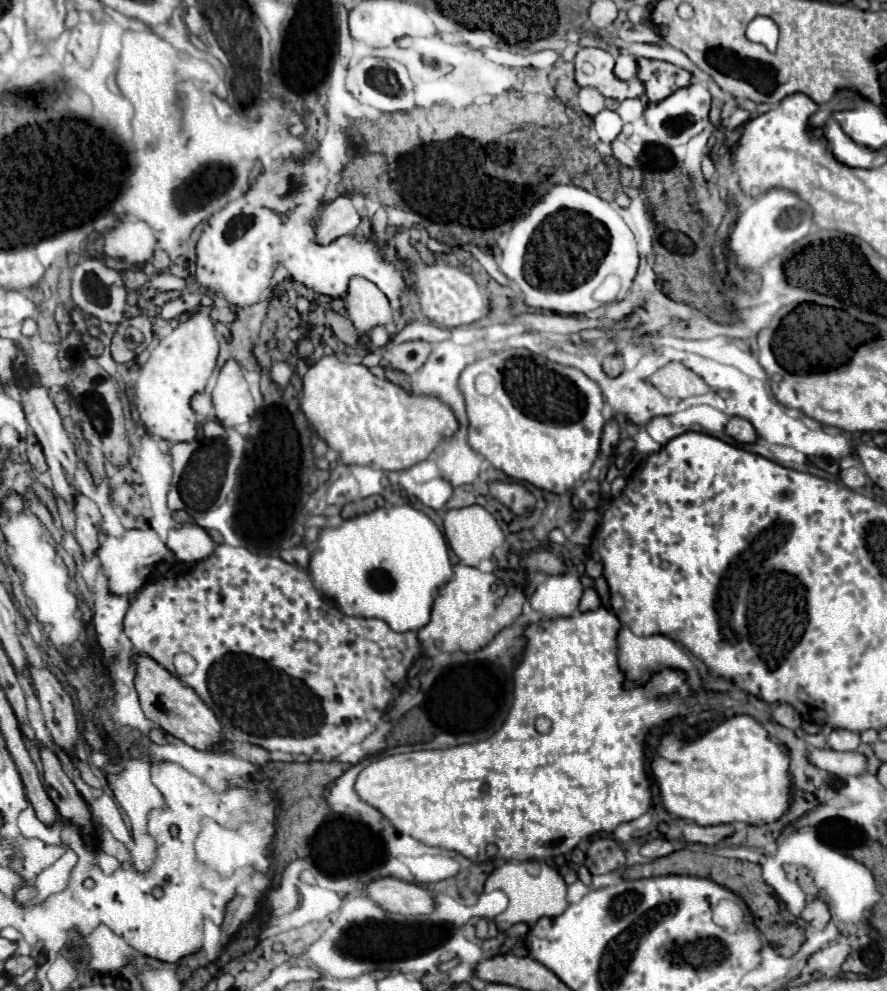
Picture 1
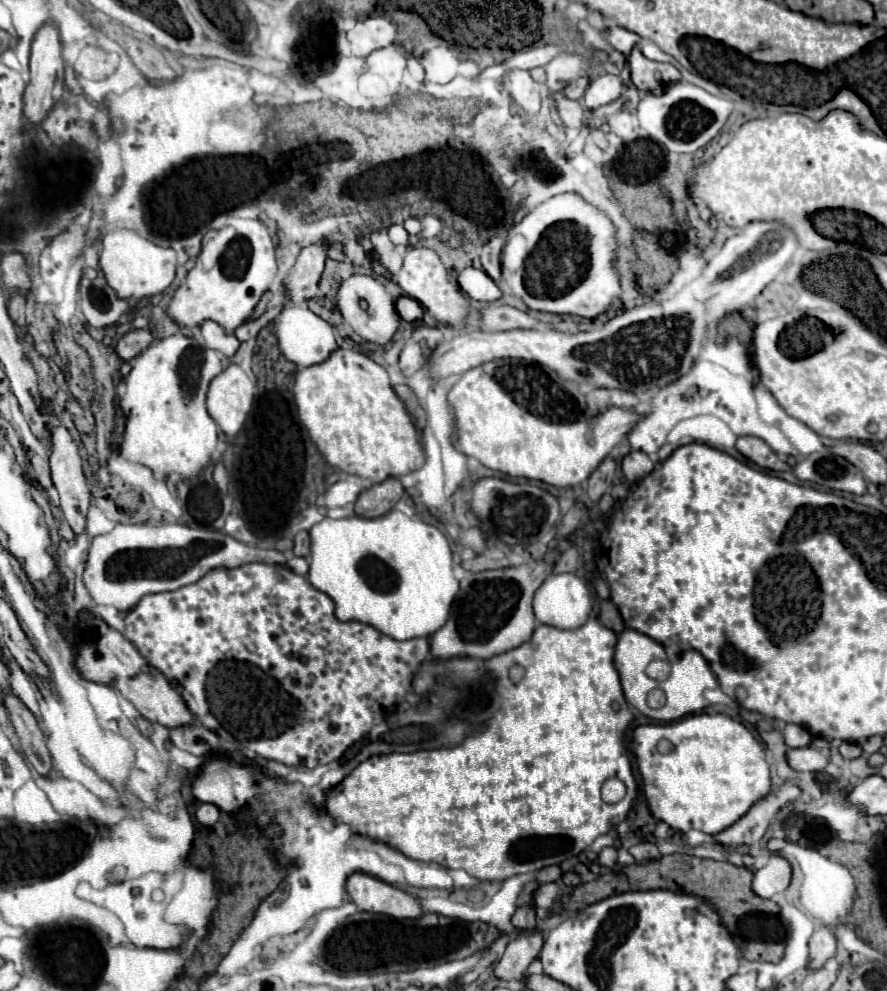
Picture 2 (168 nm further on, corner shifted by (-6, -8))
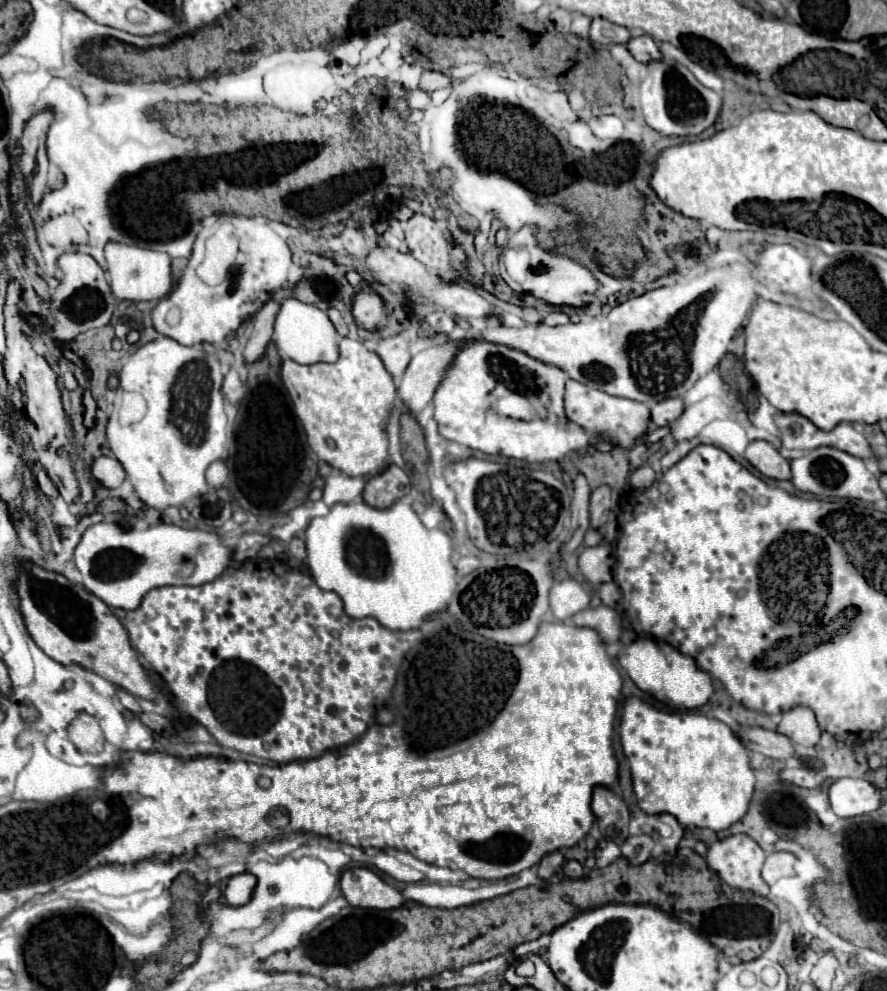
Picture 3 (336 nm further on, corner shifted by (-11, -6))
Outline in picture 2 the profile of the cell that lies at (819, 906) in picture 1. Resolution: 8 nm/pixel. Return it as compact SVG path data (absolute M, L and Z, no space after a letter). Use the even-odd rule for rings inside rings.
M820 927L814 931L810 939L810 969L820 969L828 959L836 955L836 939L828 927Z

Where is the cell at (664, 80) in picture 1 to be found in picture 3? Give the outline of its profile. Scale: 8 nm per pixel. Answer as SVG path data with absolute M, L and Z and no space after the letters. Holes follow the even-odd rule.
M637 35L637 37L633 37L629 41L627 49L631 51L631 55L635 55L635 59L639 63L647 63L647 55L649 55L649 59L657 59L657 61L661 61L661 57L663 57L659 53L659 49L657 49L657 43L649 35Z

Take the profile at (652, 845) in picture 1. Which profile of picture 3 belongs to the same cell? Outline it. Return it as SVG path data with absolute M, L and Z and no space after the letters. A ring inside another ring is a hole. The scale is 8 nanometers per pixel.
M635 835L635 837L629 837L621 851L623 851L623 857L627 857L633 865L641 865L645 863L649 857L651 857L651 851L653 851L653 839L649 835Z

